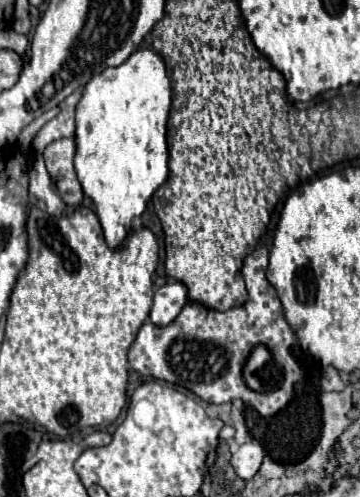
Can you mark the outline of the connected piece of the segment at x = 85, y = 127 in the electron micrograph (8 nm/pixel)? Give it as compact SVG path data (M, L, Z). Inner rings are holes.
M151 49L135 51L123 65L103 71L87 83L75 111L75 171L83 193L93 202L105 241L117 249L131 231L135 217L147 209L153 193L169 177L167 119L171 81L163 59Z

